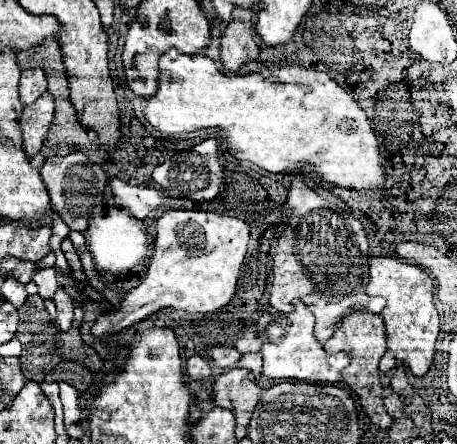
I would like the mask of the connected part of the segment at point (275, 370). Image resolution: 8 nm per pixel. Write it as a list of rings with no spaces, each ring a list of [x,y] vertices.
[[[296,312],[286,314],[286,322],[260,322],[258,332],[262,334],[262,356],[264,356],[264,376],[272,380],[298,378],[312,384],[332,384],[340,380],[342,370],[350,364],[346,352],[328,354],[322,344],[314,338],[314,318],[300,316]]]

